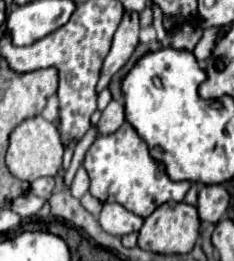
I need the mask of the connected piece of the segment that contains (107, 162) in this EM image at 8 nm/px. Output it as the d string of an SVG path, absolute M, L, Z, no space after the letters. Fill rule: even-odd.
M128 121L118 131L100 135L92 143L92 147L86 151L84 169L90 177L90 193L98 201L120 203L122 207L144 219L164 203L180 203L190 189L190 181L172 181L168 177L166 167L150 155L146 141Z

